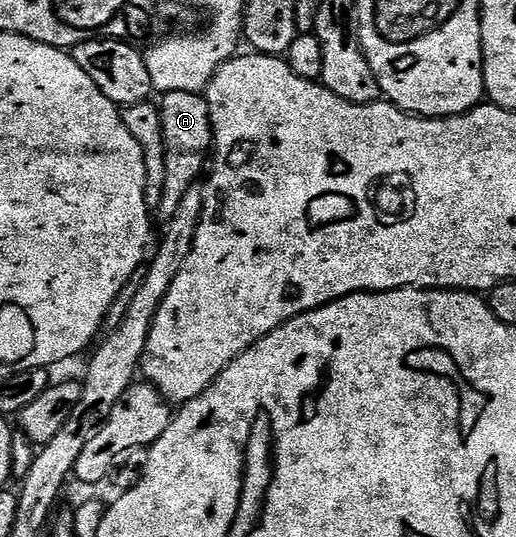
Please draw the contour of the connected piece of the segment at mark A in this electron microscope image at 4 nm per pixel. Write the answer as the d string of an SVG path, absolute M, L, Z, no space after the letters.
M170 92L163 95L158 102L160 119L162 120L162 136L164 137L164 187L160 190L161 219L167 220L178 212L182 198L190 188L201 181L200 173L205 173L206 162L200 154L213 149L212 117L208 107L208 99L203 93Z

